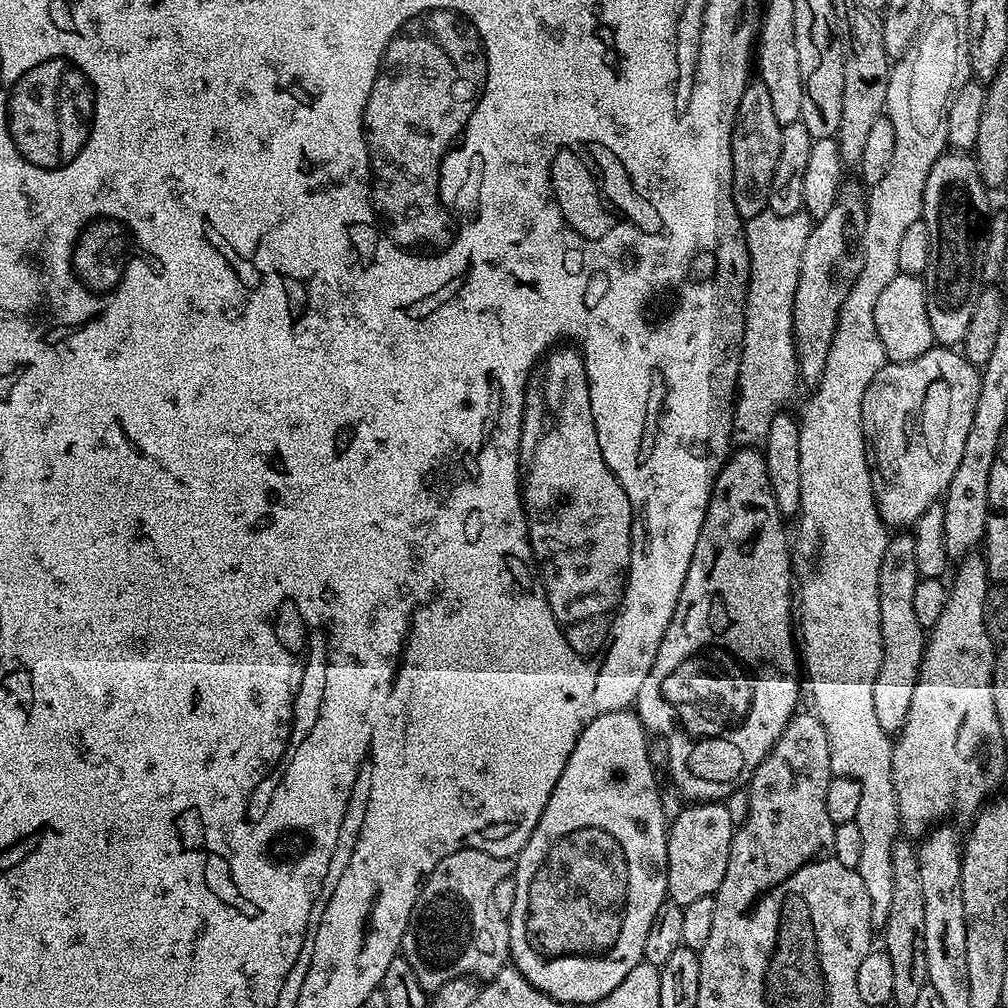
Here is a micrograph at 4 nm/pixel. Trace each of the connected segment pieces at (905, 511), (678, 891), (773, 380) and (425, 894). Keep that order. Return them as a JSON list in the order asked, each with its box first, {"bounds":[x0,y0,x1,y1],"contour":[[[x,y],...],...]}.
[{"bounds":[862,346,981,529],"contour":[[[933,346],[929,352],[914,358],[910,362],[902,362],[901,364],[885,363],[884,368],[878,370],[878,374],[874,374],[870,386],[866,386],[866,394],[862,398],[862,426],[864,427],[866,456],[870,461],[872,470],[872,493],[876,499],[882,522],[889,529],[911,529],[916,520],[922,518],[922,514],[926,514],[928,507],[937,503],[947,492],[950,486],[950,478],[954,478],[954,470],[958,470],[958,462],[962,458],[962,449],[966,446],[966,434],[970,434],[970,422],[974,422],[974,406],[978,406],[980,374],[981,369],[965,360],[959,351],[948,346]]]},{"bounds":[667,802,734,904],"contour":[[[704,802],[699,806],[684,806],[668,830],[668,895],[667,899],[689,904],[697,898],[715,896],[722,878],[726,878],[726,862],[730,862],[730,842],[734,831],[732,812],[724,802]]]},{"bounds":[736,214,810,446],"contour":[[[761,214],[750,218],[744,226],[750,270],[748,271],[747,337],[745,353],[742,354],[741,413],[736,417],[739,423],[738,439],[744,446],[763,445],[773,416],[785,407],[784,403],[796,392],[798,373],[796,344],[792,341],[792,307],[794,306],[794,290],[798,286],[802,250],[806,246],[809,231],[810,220],[804,214],[794,216]]]},{"bounds":[400,848,514,994],"contour":[[[463,848],[451,852],[428,875],[428,879],[420,886],[420,893],[414,902],[414,910],[410,914],[410,922],[404,931],[400,943],[400,952],[410,962],[414,975],[424,987],[425,992],[434,994],[446,982],[459,976],[471,976],[480,982],[492,980],[499,974],[510,960],[510,930],[507,919],[496,913],[492,899],[496,896],[496,887],[504,879],[511,877],[514,864],[503,856],[491,856],[482,850]]]}]

